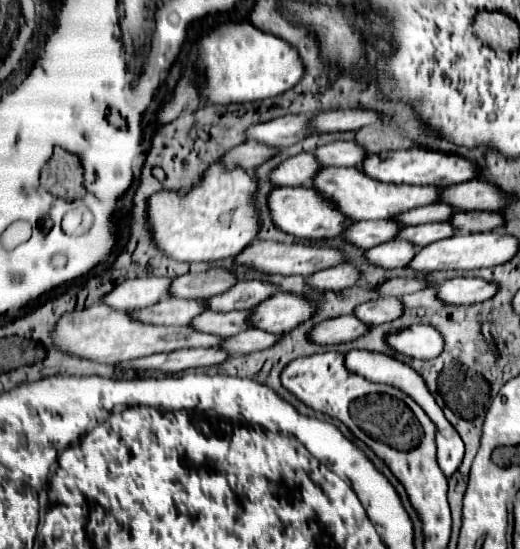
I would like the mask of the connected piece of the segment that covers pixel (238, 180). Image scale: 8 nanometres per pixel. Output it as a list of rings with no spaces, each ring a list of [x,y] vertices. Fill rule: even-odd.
[[[215,163],[207,169],[203,181],[199,187],[189,191],[187,195],[177,195],[177,193],[165,193],[159,191],[149,199],[149,227],[155,235],[155,241],[159,249],[163,249],[169,257],[177,261],[217,261],[225,257],[235,257],[239,255],[247,245],[251,245],[261,231],[259,223],[259,211],[255,207],[255,195],[259,191],[259,181],[253,173],[243,171],[243,167],[227,169],[221,163]]]

